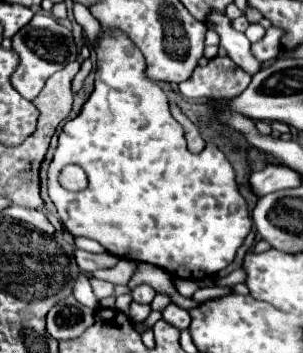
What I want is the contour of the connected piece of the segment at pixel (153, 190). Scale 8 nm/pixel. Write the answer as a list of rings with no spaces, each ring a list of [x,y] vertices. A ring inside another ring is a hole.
[[[101,29],[99,33],[99,39],[93,47],[95,51],[95,91],[91,93],[91,97],[87,99],[87,103],[83,105],[81,113],[67,121],[59,133],[59,143],[57,143],[57,149],[55,149],[55,155],[49,163],[49,173],[47,173],[47,189],[49,189],[49,197],[53,201],[53,205],[57,207],[57,213],[61,217],[61,223],[63,227],[73,235],[73,237],[87,237],[87,239],[93,239],[97,243],[101,243],[111,255],[117,255],[121,259],[131,259],[131,261],[139,261],[139,263],[151,263],[151,265],[157,265],[161,269],[165,269],[171,277],[177,277],[177,279],[193,279],[193,281],[203,281],[203,279],[209,279],[213,275],[217,275],[221,269],[225,269],[233,259],[235,259],[235,253],[237,249],[243,245],[245,237],[249,235],[251,227],[253,227],[253,221],[251,221],[251,215],[249,215],[249,209],[247,209],[247,201],[243,199],[243,195],[239,193],[239,187],[237,187],[237,181],[235,181],[235,169],[231,167],[231,163],[227,161],[227,157],[223,155],[223,151],[213,145],[211,141],[205,145],[205,149],[199,153],[199,155],[193,155],[189,153],[187,145],[185,145],[185,133],[183,133],[183,127],[173,119],[171,111],[169,111],[169,103],[167,103],[167,95],[165,91],[155,83],[151,81],[147,75],[145,75],[145,57],[141,55],[141,51],[133,45],[133,41],[129,41],[129,37],[115,29],[115,31],[107,31],[107,29]],[[65,165],[79,165],[87,177],[89,177],[89,185],[85,191],[79,191],[79,193],[71,193],[67,189],[63,189],[57,181],[57,175],[59,171],[65,167]]]

